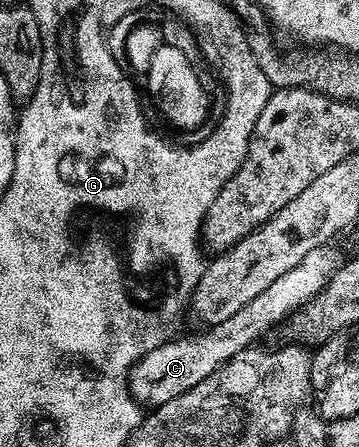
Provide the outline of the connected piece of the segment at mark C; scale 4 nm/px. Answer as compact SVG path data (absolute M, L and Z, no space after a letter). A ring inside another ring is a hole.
M329 244L314 248L314 252L306 252L306 256L290 272L278 276L266 292L254 296L246 308L238 308L230 320L222 320L216 326L209 326L194 338L180 338L162 343L148 354L136 361L132 373L128 375L128 387L132 397L148 408L166 404L166 400L174 400L174 396L182 396L182 392L190 392L194 384L202 384L210 372L222 368L238 352L249 349L261 341L267 330L291 318L295 310L303 310L318 292L322 292L332 278L332 274L342 265L342 257L335 250L335 245ZM148 405L148 406L147 406Z

